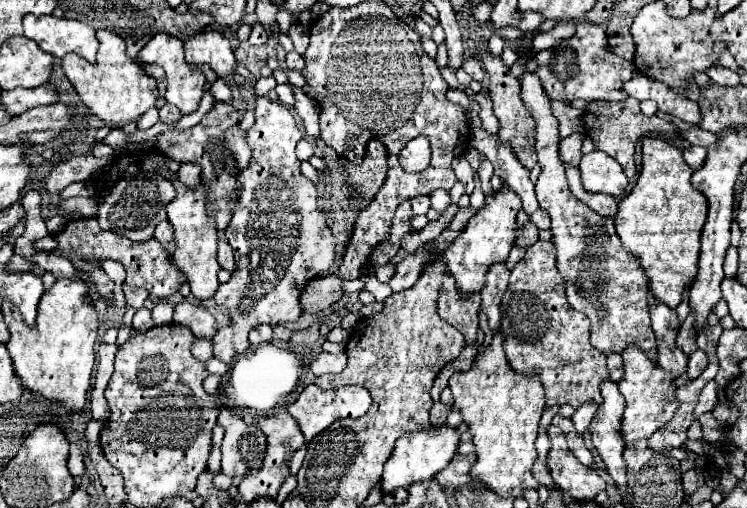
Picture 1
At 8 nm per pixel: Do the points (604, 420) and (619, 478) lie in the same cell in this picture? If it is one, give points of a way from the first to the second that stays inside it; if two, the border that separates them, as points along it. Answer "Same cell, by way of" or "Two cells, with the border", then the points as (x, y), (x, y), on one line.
Same cell, by way of (610, 454)

